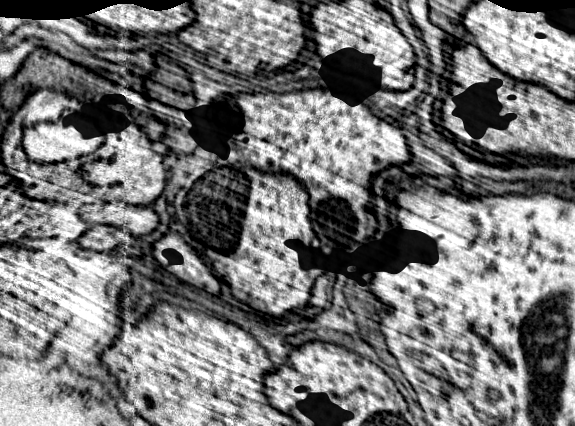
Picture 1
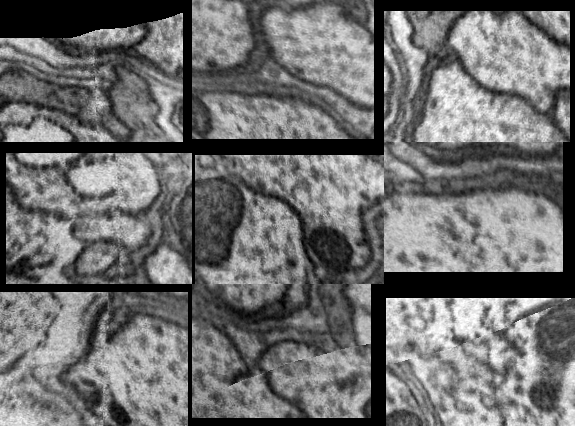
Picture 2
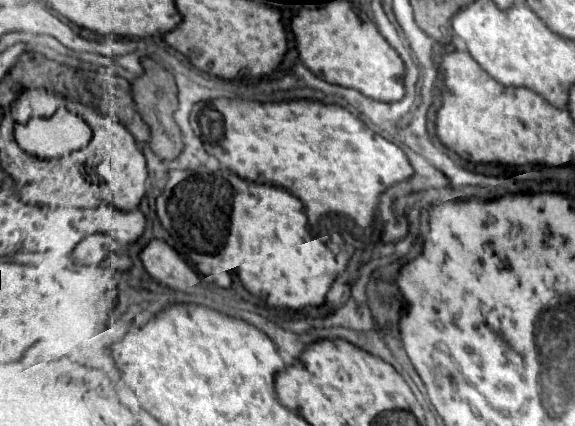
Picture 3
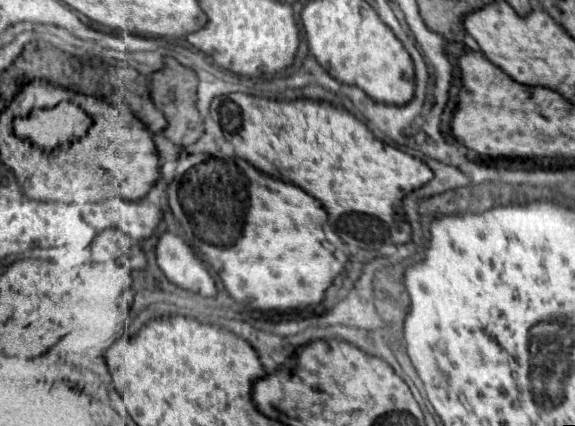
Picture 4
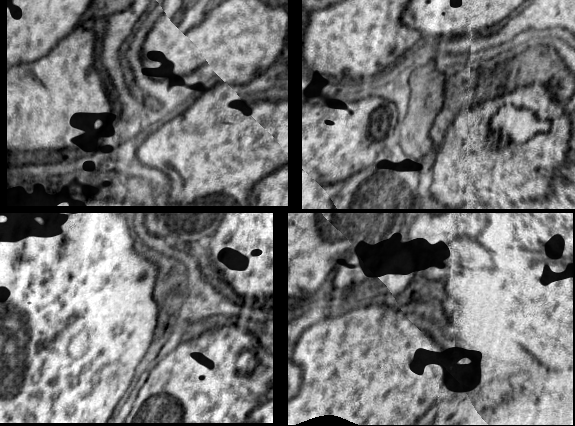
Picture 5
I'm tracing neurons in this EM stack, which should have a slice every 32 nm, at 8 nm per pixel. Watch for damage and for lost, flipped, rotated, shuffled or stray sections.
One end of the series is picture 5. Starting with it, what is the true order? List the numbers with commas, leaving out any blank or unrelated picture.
5, 4, 3, 1, 2

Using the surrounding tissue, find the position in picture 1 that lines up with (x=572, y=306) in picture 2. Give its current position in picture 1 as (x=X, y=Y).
(x=548, y=306)

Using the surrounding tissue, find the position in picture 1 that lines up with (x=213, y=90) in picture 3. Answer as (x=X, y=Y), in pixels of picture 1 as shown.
(x=232, y=86)

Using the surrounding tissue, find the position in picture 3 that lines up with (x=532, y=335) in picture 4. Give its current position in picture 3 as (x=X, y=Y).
(x=538, y=329)

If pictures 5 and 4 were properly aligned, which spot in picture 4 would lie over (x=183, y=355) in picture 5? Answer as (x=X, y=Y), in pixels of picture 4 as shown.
(x=376, y=370)

